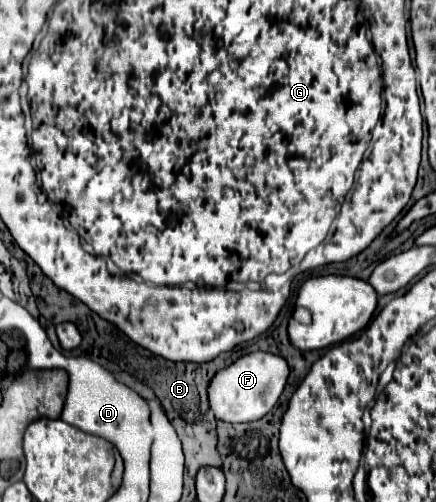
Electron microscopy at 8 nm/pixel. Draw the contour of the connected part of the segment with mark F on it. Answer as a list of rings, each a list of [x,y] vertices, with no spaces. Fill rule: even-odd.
[[[250,352],[212,376],[212,380],[208,382],[208,404],[216,420],[222,422],[240,424],[260,420],[278,402],[288,374],[290,368],[282,356],[270,352]]]

